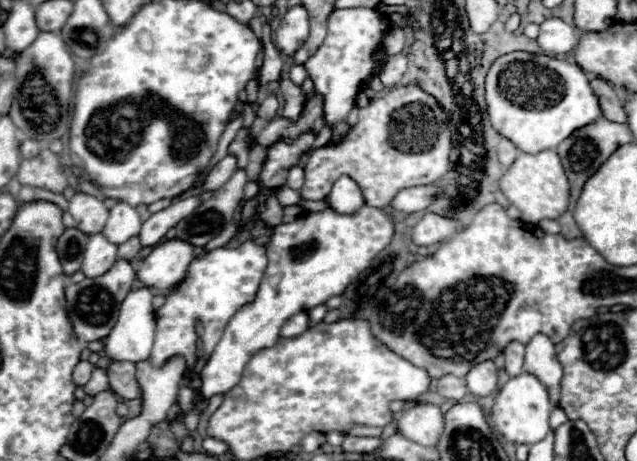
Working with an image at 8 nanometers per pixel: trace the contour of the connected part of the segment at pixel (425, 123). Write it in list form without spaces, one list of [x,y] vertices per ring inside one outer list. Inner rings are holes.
[[[417,86],[393,88],[383,98],[371,100],[367,108],[359,110],[359,122],[349,130],[349,134],[339,144],[327,144],[309,156],[309,162],[305,166],[305,184],[301,188],[301,196],[307,200],[325,198],[333,182],[345,174],[359,184],[359,188],[363,190],[363,198],[369,206],[383,208],[403,188],[437,182],[449,170],[451,132],[447,128],[447,120],[449,114],[443,112],[437,106],[435,98],[425,94],[421,88]]]

